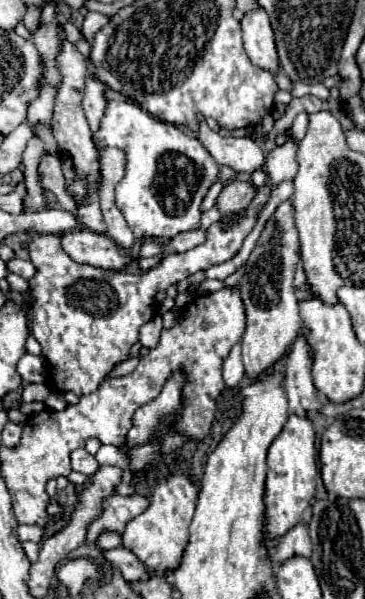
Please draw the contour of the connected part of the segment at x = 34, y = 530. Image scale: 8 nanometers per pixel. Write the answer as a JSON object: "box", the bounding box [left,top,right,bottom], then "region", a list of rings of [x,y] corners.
{"box":[19,525,44,542],"region":[[[19,525],[19,540],[20,541],[32,541],[42,542],[42,536],[44,536],[44,530],[37,525]]]}

